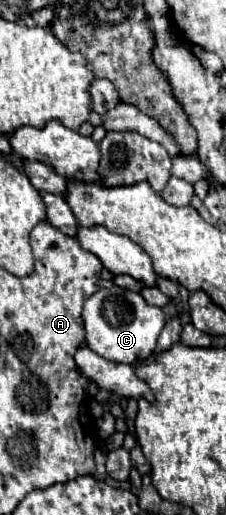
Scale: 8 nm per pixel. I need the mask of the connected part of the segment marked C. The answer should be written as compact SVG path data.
M117 285L93 293L85 301L81 317L85 327L85 345L105 359L127 365L135 365L151 357L157 347L157 337L165 325L165 315L159 307L147 305L139 293Z

